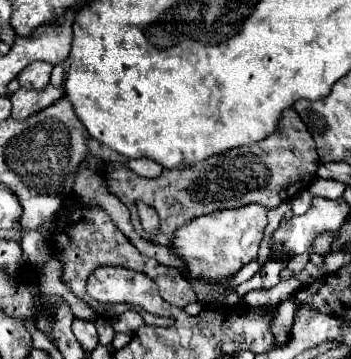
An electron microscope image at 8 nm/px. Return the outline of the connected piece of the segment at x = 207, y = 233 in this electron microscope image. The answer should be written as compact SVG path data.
M250 204L246 208L236 208L236 210L226 210L226 212L212 212L208 216L202 216L198 220L194 220L192 224L188 222L186 226L180 226L174 232L174 240L170 244L170 250L174 256L180 256L186 264L186 276L190 276L192 280L206 280L206 282L214 282L214 284L224 284L228 282L234 272L238 272L242 266L246 266L250 260L256 258L262 236L264 236L264 228L268 224L268 208L262 208L262 204Z

